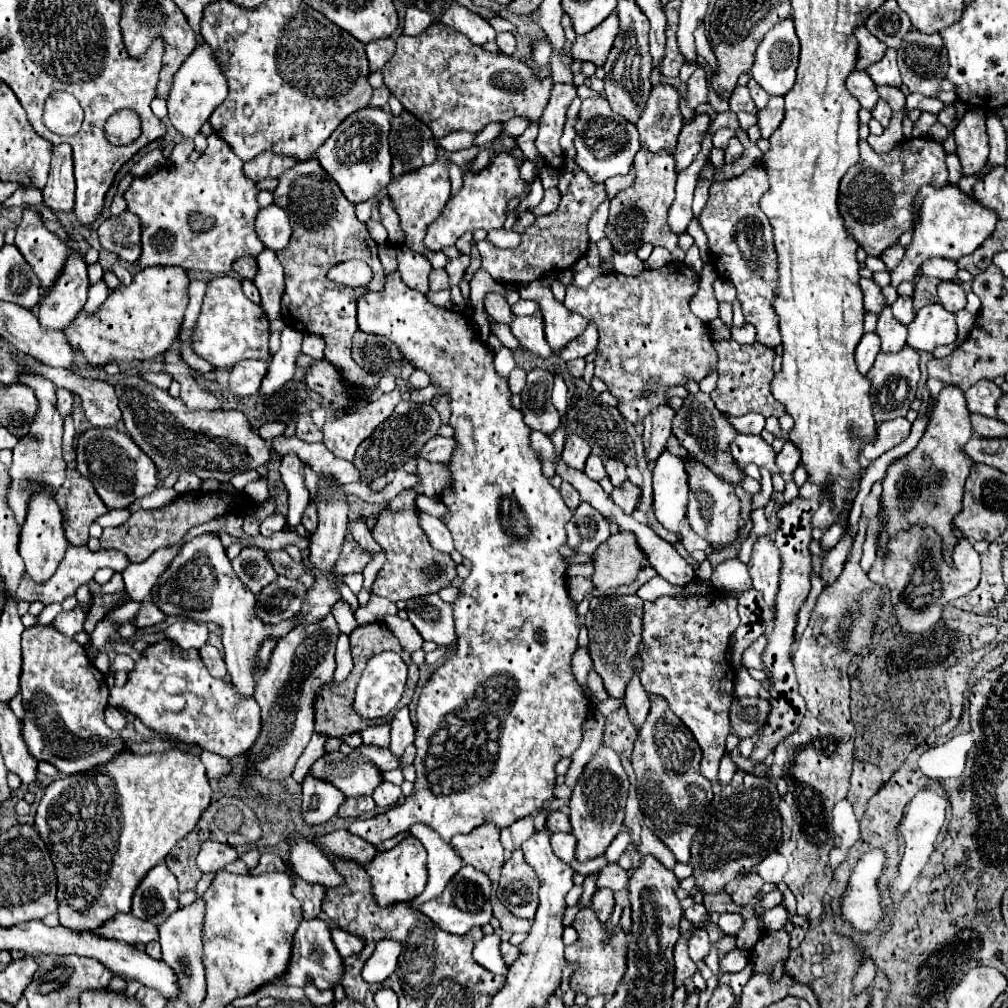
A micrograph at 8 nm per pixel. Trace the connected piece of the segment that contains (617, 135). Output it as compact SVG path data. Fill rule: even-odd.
M606 97L582 101L576 131L578 131L578 137L574 139L576 163L580 165L582 171L588 173L588 177L594 183L604 183L606 179L616 175L626 175L632 169L634 157L640 151L638 131L630 121L624 121L624 117L612 113Z

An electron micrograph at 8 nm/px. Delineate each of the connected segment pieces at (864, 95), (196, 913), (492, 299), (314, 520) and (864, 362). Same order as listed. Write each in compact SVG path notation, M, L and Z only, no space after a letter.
M864 71L850 73L846 87L848 87L848 91L860 101L860 105L862 105L864 109L868 109L868 111L870 111L870 109L878 103L878 99L880 99L876 83L874 83L874 81L870 79L870 75L864 73Z
M196 899L192 905L180 907L164 925L160 925L160 945L162 945L162 959L176 969L180 977L180 985L184 985L182 999L188 1001L192 1007L200 1007L206 997L206 979L204 979L204 965L202 965L202 927L204 927L204 901Z
M488 293L486 299L484 299L484 307L486 307L486 313L492 319L496 319L500 323L506 323L506 325L510 325L514 321L514 317L516 317L512 313L510 305L506 303L506 299L502 295L498 295L498 293Z
M310 505L310 507L306 509L306 513L304 513L304 517L302 517L302 525L304 525L304 529L306 529L308 533L314 533L314 531L316 531L316 527L318 527L318 517L316 517L316 507L314 507L314 505Z
M866 333L856 347L856 367L862 375L870 371L878 353L880 353L880 339L876 337L876 333Z

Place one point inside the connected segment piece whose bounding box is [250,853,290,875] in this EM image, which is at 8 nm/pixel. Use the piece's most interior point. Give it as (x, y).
(268, 862)

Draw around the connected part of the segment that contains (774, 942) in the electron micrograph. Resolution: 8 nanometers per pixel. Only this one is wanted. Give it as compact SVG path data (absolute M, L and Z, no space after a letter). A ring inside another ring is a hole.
M784 929L780 931L766 931L762 939L752 949L752 957L756 957L756 973L758 971L770 971L772 981L782 975L784 961L788 957L788 933Z

